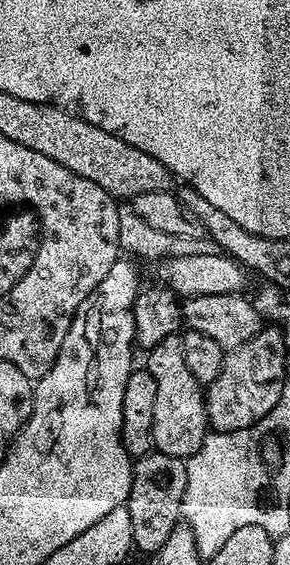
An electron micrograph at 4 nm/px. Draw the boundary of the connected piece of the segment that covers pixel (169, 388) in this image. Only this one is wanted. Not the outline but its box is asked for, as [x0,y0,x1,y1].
[147,336,210,459]

